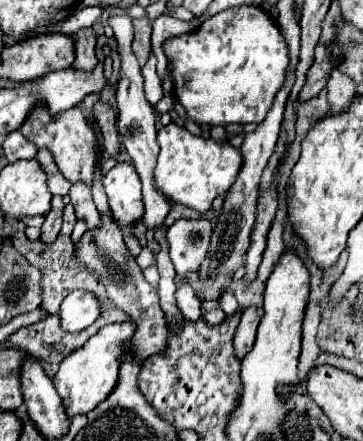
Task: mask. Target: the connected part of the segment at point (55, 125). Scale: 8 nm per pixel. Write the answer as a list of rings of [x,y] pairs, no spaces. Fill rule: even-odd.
[[[37,104],[29,112],[27,120],[21,124],[21,134],[29,142],[33,142],[37,150],[47,148],[53,154],[57,168],[63,172],[63,176],[69,182],[83,180],[85,184],[89,184],[93,180],[93,168],[95,168],[95,160],[97,160],[97,152],[95,152],[97,136],[95,136],[95,130],[91,128],[89,118],[83,114],[83,110],[79,106],[75,106],[67,112],[61,112],[61,114],[51,114],[45,104]]]

